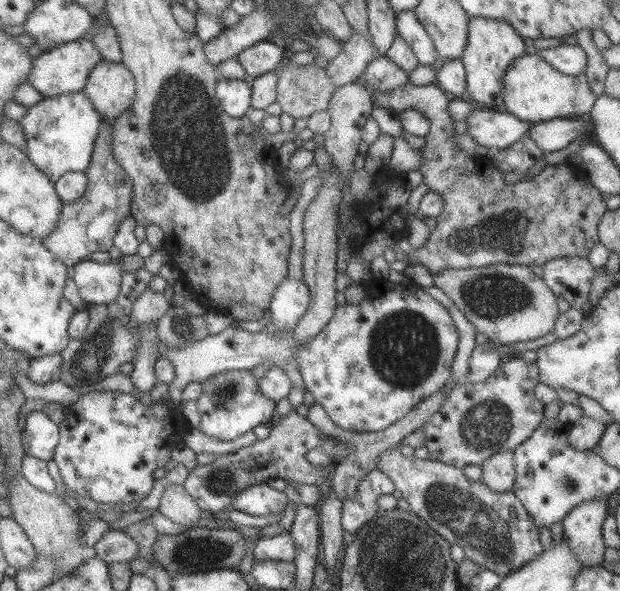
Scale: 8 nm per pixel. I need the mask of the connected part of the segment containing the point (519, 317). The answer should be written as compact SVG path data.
M500 263L464 270L448 269L436 277L432 277L430 285L434 285L444 292L458 307L458 310L464 313L466 319L475 326L478 333L483 334L488 340L492 340L498 345L527 342L548 335L555 329L556 320L560 315L556 295L536 273L533 273L531 267L526 265Z

